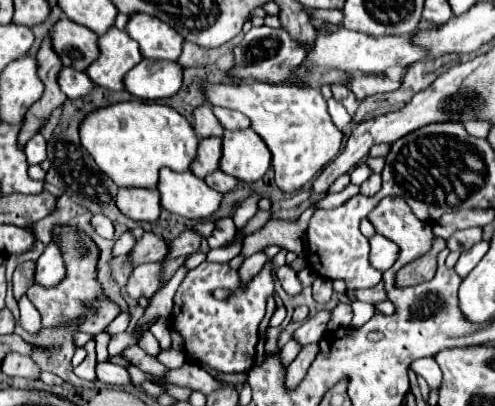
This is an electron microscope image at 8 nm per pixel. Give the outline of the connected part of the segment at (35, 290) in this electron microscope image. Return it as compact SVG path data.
M56 227L54 229L54 235L58 235L62 239L60 247L62 247L62 257L64 257L64 265L66 265L66 277L60 285L56 285L55 288L44 288L38 284L32 284L28 289L26 295L34 303L34 306L40 315L42 315L42 325L44 327L52 327L52 325L58 325L60 321L66 321L66 319L72 319L72 317L78 317L82 313L86 313L86 309L90 305L96 307L96 313L90 315L84 325L80 325L80 329L84 333L90 333L90 335L98 335L104 331L104 327L120 313L118 307L114 303L108 303L104 297L102 297L102 291L96 283L96 259L98 259L98 249L96 245L90 241L90 237L86 237L84 233L80 233L78 229L74 227Z

